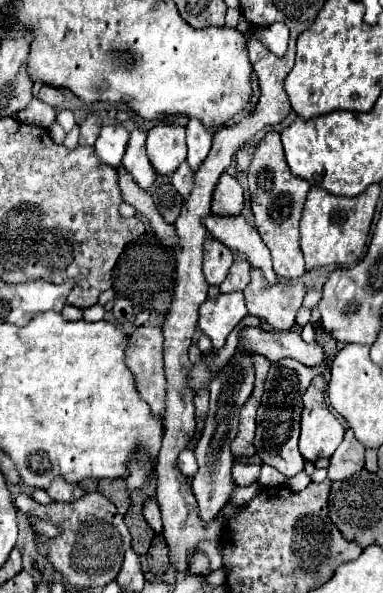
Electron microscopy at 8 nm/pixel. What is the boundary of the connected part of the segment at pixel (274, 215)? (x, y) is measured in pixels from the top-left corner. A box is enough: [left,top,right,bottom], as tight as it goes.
[248,130,310,280]

